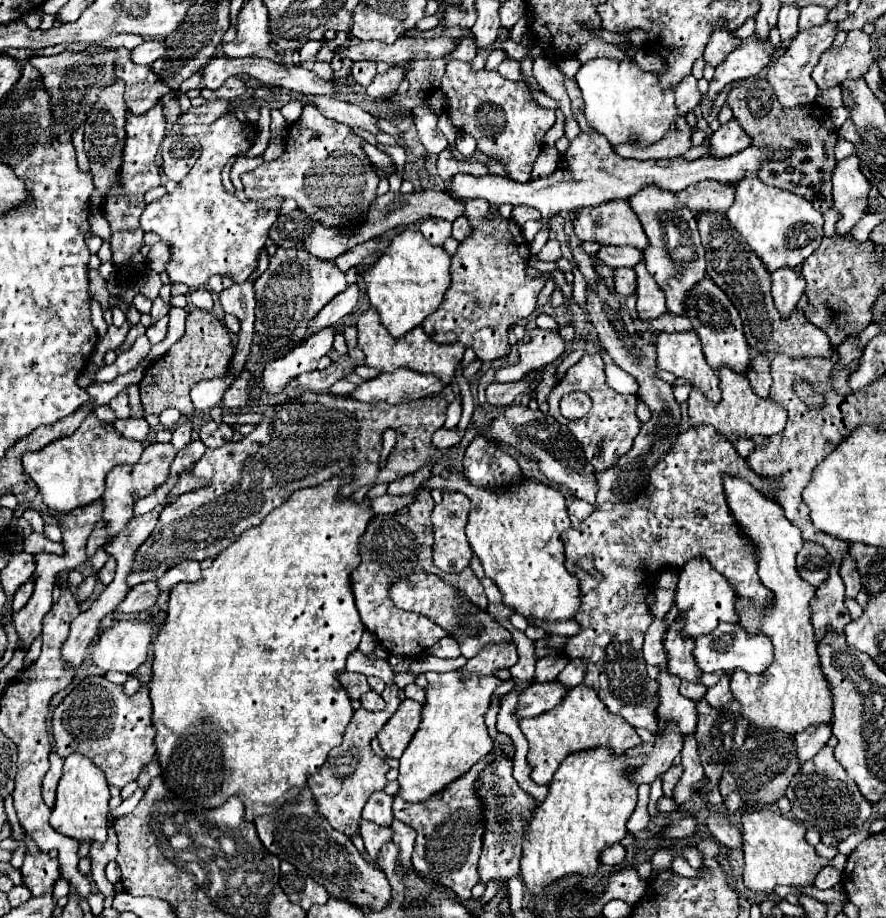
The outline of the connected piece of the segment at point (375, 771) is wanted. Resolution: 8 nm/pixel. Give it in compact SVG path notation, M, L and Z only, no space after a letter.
M361 650L353 652L349 658L347 658L347 670L351 672L361 672L365 676L379 676L379 678L385 678L387 682L387 688L385 688L385 702L387 706L379 712L367 712L367 710L355 710L349 726L347 726L347 732L343 736L343 742L333 748L327 756L327 762L323 764L323 768L309 778L309 790L313 792L313 798L317 802L317 808L319 812L329 820L329 824L343 832L345 836L353 838L359 834L359 822L361 822L361 808L363 804L367 802L367 798L375 792L375 790L383 790L385 784L387 784L387 770L389 766L385 764L385 760L381 760L373 750L371 750L371 738L383 728L383 724L389 720L389 716L397 710L397 706L401 704L399 700L399 688L395 686L393 678L395 678L395 672L389 668L389 664L385 660L371 660L367 658Z

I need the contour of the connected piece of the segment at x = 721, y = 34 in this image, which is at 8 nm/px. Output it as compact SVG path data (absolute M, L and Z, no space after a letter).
M717 18L713 22L713 32L705 50L705 62L711 66L719 66L727 54L737 50L743 44L741 38L735 36L735 30L727 28L727 22L723 18Z

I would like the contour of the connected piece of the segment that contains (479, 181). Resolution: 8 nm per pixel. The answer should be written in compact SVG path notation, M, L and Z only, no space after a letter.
M582 112L574 114L575 120L581 126L581 136L573 140L569 150L565 152L567 156L561 158L557 170L539 180L529 180L525 184L495 176L495 174L483 174L483 176L473 176L473 174L455 174L451 176L449 182L449 192L459 198L483 198L490 204L490 211L487 219L493 218L493 210L501 204L511 204L511 206L531 206L537 208L543 216L543 220L549 220L551 216L567 210L581 210L581 208L595 208L603 202L611 200L625 200L627 196L637 194L639 190L647 186L657 186L667 192L681 192L691 184L697 184L701 180L717 180L721 184L727 184L731 180L739 182L747 174L755 176L759 170L761 160L769 156L769 150L759 150L755 146L749 146L747 150L729 156L729 158L707 158L707 160L695 160L695 162L685 162L683 158L673 158L673 160L631 160L631 158L621 158L615 154L611 148L609 140L605 136L599 136L597 132L591 132L587 128L587 120Z

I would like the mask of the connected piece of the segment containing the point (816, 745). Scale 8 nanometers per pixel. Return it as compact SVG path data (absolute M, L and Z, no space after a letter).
M821 724L819 728L809 728L807 732L801 732L795 738L795 748L797 748L797 762L805 764L807 760L811 760L811 756L815 756L831 738L831 728L827 728L827 724Z

